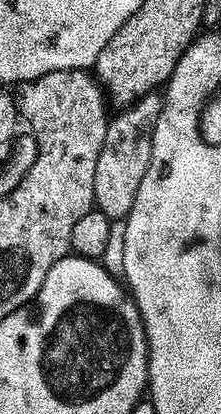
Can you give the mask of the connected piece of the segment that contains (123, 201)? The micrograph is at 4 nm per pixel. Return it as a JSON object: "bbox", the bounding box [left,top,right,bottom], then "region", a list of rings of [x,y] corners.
{"bbox":[94,93,161,220],"region":[[[159,93],[147,94],[131,106],[123,107],[117,113],[120,115],[109,121],[102,152],[98,152],[98,168],[94,168],[94,206],[110,220],[127,219],[130,208],[134,208],[138,184],[142,184],[142,176],[146,176],[146,168],[150,168],[154,128],[158,124],[161,101]]]}

